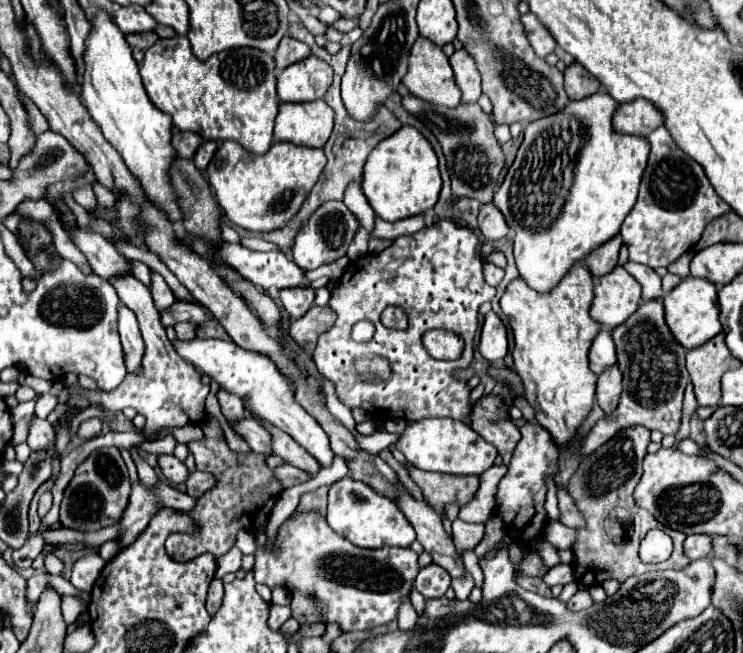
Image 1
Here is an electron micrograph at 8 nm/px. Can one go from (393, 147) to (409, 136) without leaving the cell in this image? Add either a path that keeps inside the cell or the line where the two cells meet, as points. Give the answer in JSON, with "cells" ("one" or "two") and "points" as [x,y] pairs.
{"cells":"one","points":[[400,142]]}

